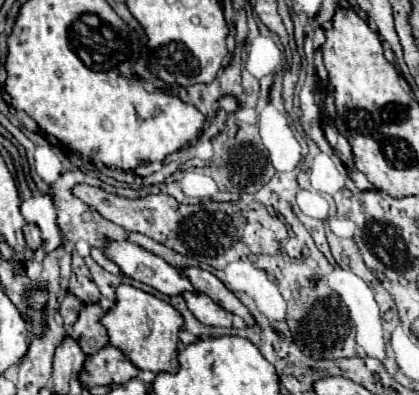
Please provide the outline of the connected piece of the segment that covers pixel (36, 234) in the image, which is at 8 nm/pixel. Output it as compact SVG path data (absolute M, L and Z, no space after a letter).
M25 225L23 227L23 235L25 235L25 241L27 241L27 245L35 251L39 245L41 245L41 231L39 231L39 227L37 225Z

